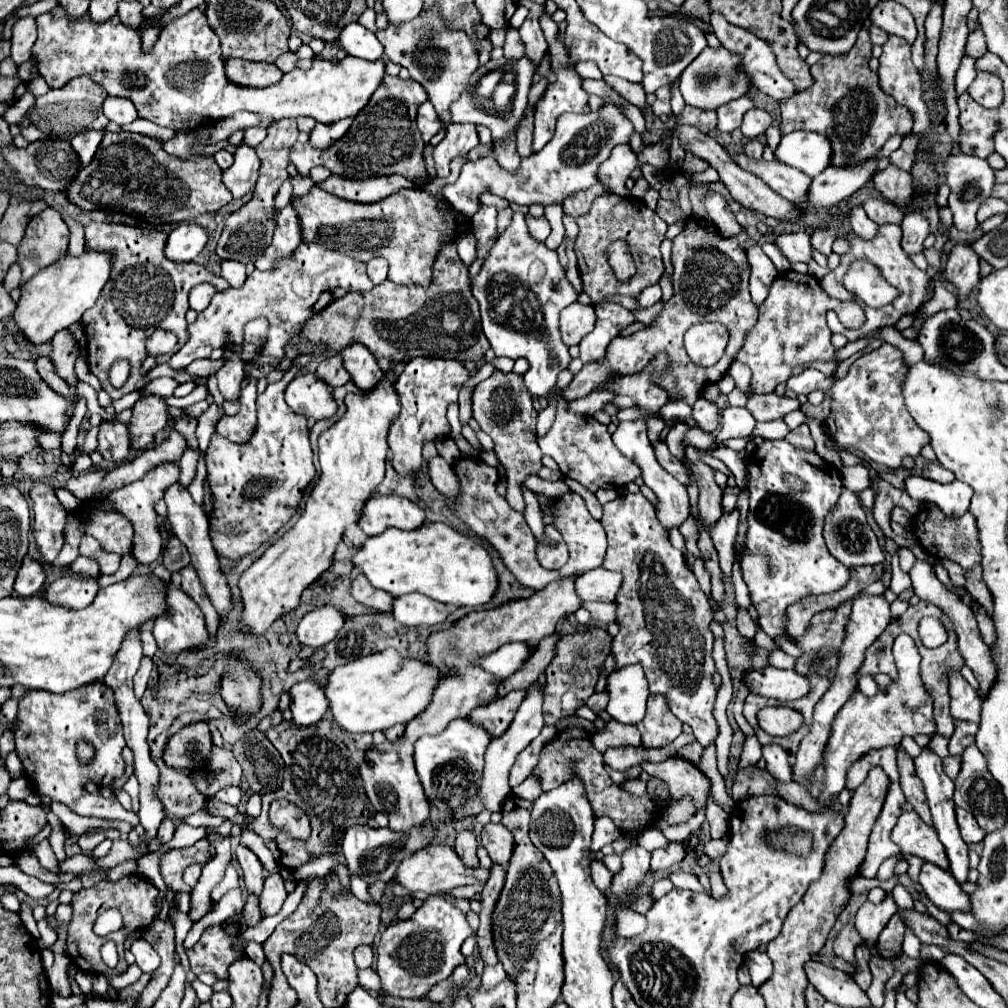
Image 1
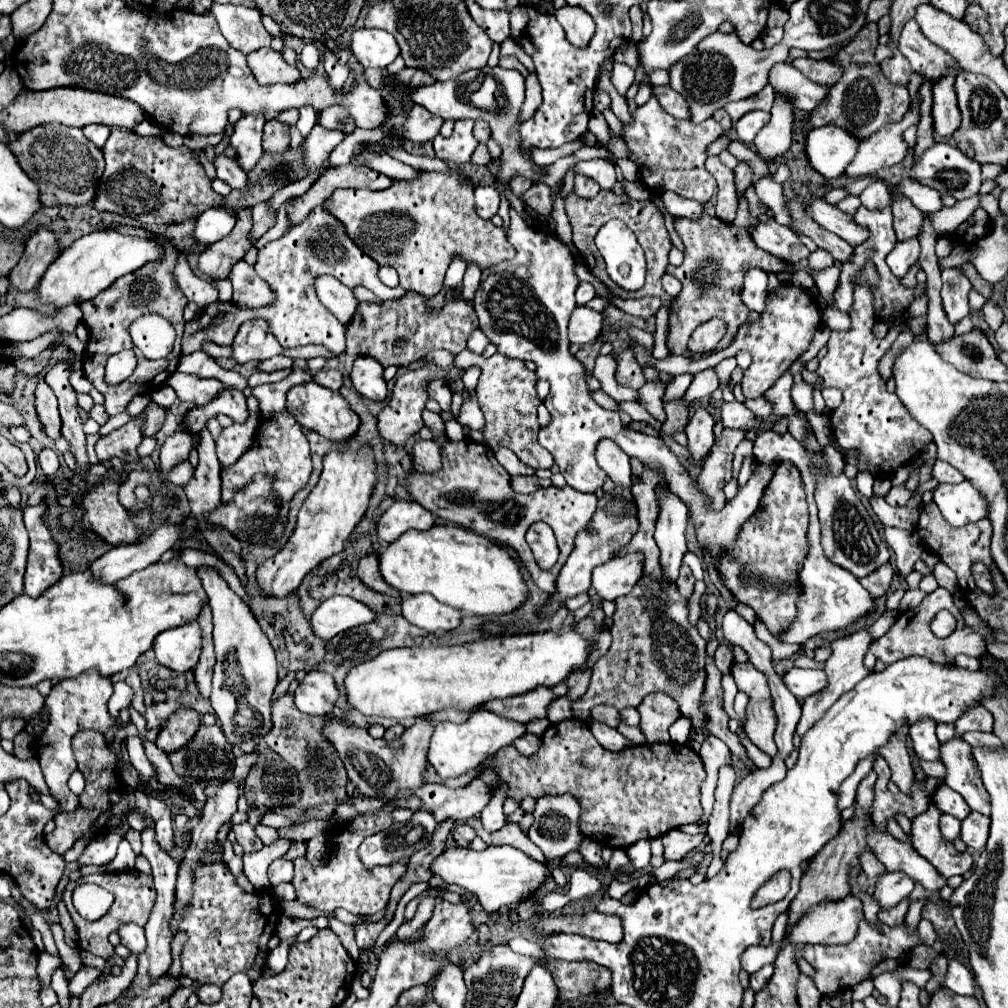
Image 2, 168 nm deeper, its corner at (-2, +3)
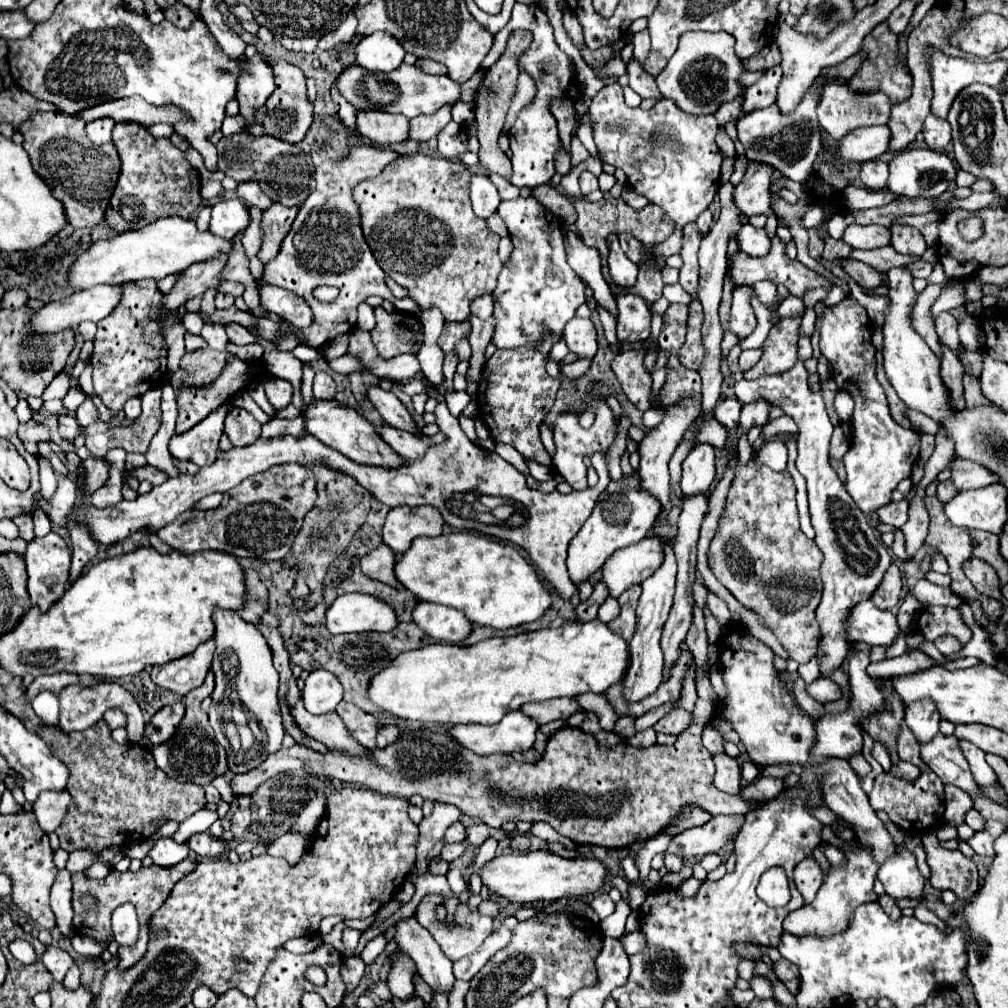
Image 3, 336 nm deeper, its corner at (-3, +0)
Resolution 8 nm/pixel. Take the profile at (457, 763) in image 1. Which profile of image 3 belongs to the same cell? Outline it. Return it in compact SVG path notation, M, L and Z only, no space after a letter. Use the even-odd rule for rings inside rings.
M510 711L496 725L454 725L450 735L478 755L528 751L536 741L538 723L522 711Z

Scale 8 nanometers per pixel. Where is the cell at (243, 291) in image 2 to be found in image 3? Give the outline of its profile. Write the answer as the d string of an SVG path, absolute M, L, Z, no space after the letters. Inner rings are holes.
M258 283L258 289L260 289L262 309L278 313L282 319L290 321L292 325L300 329L312 325L312 309L296 293L280 289L280 287L272 287L268 283Z

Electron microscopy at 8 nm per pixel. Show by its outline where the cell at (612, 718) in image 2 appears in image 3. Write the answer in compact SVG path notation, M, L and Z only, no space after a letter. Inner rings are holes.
M626 715L626 717L620 717L618 721L616 721L616 733L620 733L624 739L630 739L634 733L636 733L636 729L634 729L634 717L632 715Z

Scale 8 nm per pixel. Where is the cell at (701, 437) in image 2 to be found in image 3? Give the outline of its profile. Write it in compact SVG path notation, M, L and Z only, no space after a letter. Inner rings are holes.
M696 445L682 463L682 495L692 497L706 493L714 481L714 451L708 445Z

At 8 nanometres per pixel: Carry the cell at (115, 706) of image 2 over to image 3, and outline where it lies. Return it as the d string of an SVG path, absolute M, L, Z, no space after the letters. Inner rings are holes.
M108 709L104 713L104 721L108 723L110 729L118 729L118 727L126 725L126 715L120 709Z

